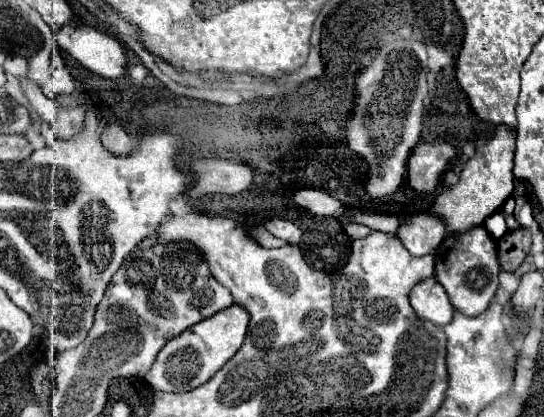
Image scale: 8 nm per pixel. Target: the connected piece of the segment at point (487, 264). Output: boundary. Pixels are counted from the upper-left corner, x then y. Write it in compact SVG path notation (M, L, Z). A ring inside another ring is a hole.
M476 225L464 233L448 235L434 255L434 277L446 289L452 305L456 311L464 315L480 315L490 305L492 297L498 289L498 275L500 275L500 261L498 261L498 247L492 235L486 231L484 225Z

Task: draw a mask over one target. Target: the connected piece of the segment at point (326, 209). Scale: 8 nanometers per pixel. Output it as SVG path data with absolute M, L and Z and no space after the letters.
M300 189L296 191L294 201L318 217L340 217L344 213L344 205L322 189Z

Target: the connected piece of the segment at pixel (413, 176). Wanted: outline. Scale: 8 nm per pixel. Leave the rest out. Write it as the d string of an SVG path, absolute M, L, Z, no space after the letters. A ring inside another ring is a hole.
M450 143L434 147L418 145L408 159L408 181L418 193L432 193L450 163L456 159L456 149Z

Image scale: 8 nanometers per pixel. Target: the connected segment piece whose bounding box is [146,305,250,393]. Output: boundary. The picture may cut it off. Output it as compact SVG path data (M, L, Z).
M232 305L228 311L220 311L220 315L212 315L196 327L190 327L184 331L184 335L178 335L176 339L170 339L162 351L158 353L152 369L146 373L146 381L156 391L170 391L170 393L184 393L200 387L202 383L210 381L216 371L222 369L222 365L234 357L234 353L240 349L244 337L246 337L246 325L248 325L248 313L242 311L240 305Z

